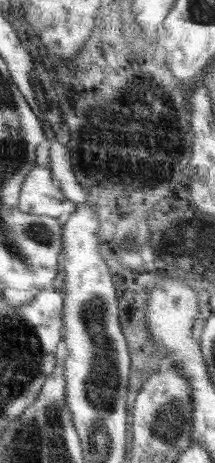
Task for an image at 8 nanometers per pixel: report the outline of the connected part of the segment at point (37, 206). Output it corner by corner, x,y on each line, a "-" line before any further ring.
34,165
19,190
17,209
63,221
76,210
77,201
65,195
49,167

